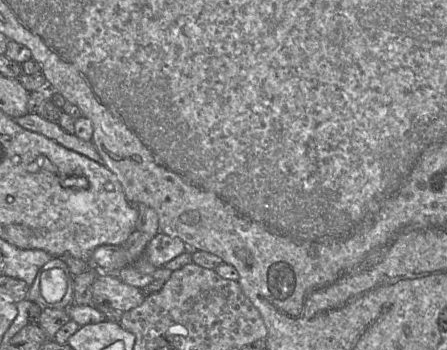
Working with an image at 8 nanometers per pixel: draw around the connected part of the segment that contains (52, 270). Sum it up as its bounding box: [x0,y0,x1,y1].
[26,257,74,309]

